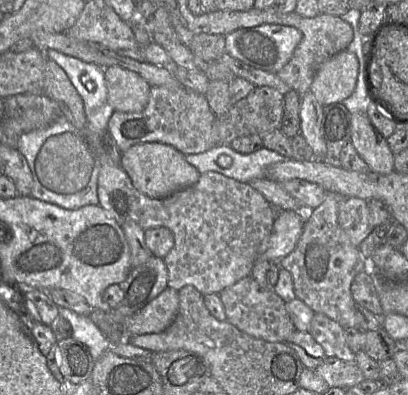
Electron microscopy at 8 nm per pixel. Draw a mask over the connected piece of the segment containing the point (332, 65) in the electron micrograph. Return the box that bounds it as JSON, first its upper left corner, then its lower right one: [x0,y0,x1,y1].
[309,52,358,106]

